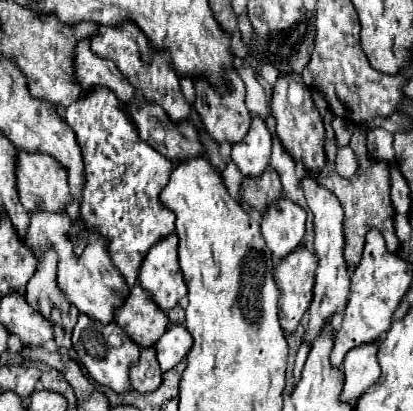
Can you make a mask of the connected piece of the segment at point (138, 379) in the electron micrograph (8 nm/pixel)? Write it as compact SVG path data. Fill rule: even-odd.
M141 347L141 357L129 367L131 387L135 391L155 391L161 385L161 369L153 347Z

